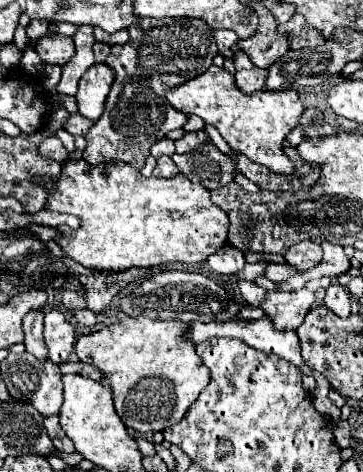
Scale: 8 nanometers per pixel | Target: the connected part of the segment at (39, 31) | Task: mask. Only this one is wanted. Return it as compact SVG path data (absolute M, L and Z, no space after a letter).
M31 20L31 24L27 26L27 36L29 36L29 44L27 44L27 48L33 48L33 42L35 42L37 38L41 38L41 36L49 36L47 26L49 26L47 22Z

